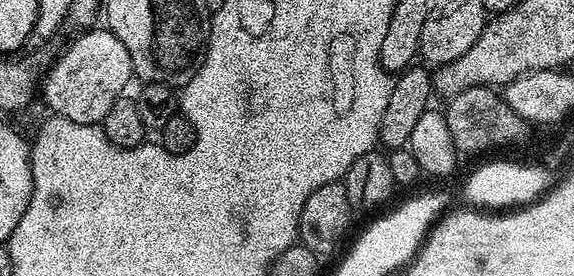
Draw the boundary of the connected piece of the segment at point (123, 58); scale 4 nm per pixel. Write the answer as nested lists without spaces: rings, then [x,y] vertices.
[[[85,29],[81,35],[61,56],[57,59],[57,64],[53,68],[46,70],[43,75],[43,82],[39,87],[40,98],[45,98],[45,103],[50,107],[54,116],[70,119],[76,123],[104,124],[107,113],[111,113],[111,105],[126,94],[125,86],[129,82],[134,82],[135,76],[131,65],[131,55],[127,53],[127,47],[115,33],[108,29]]]

